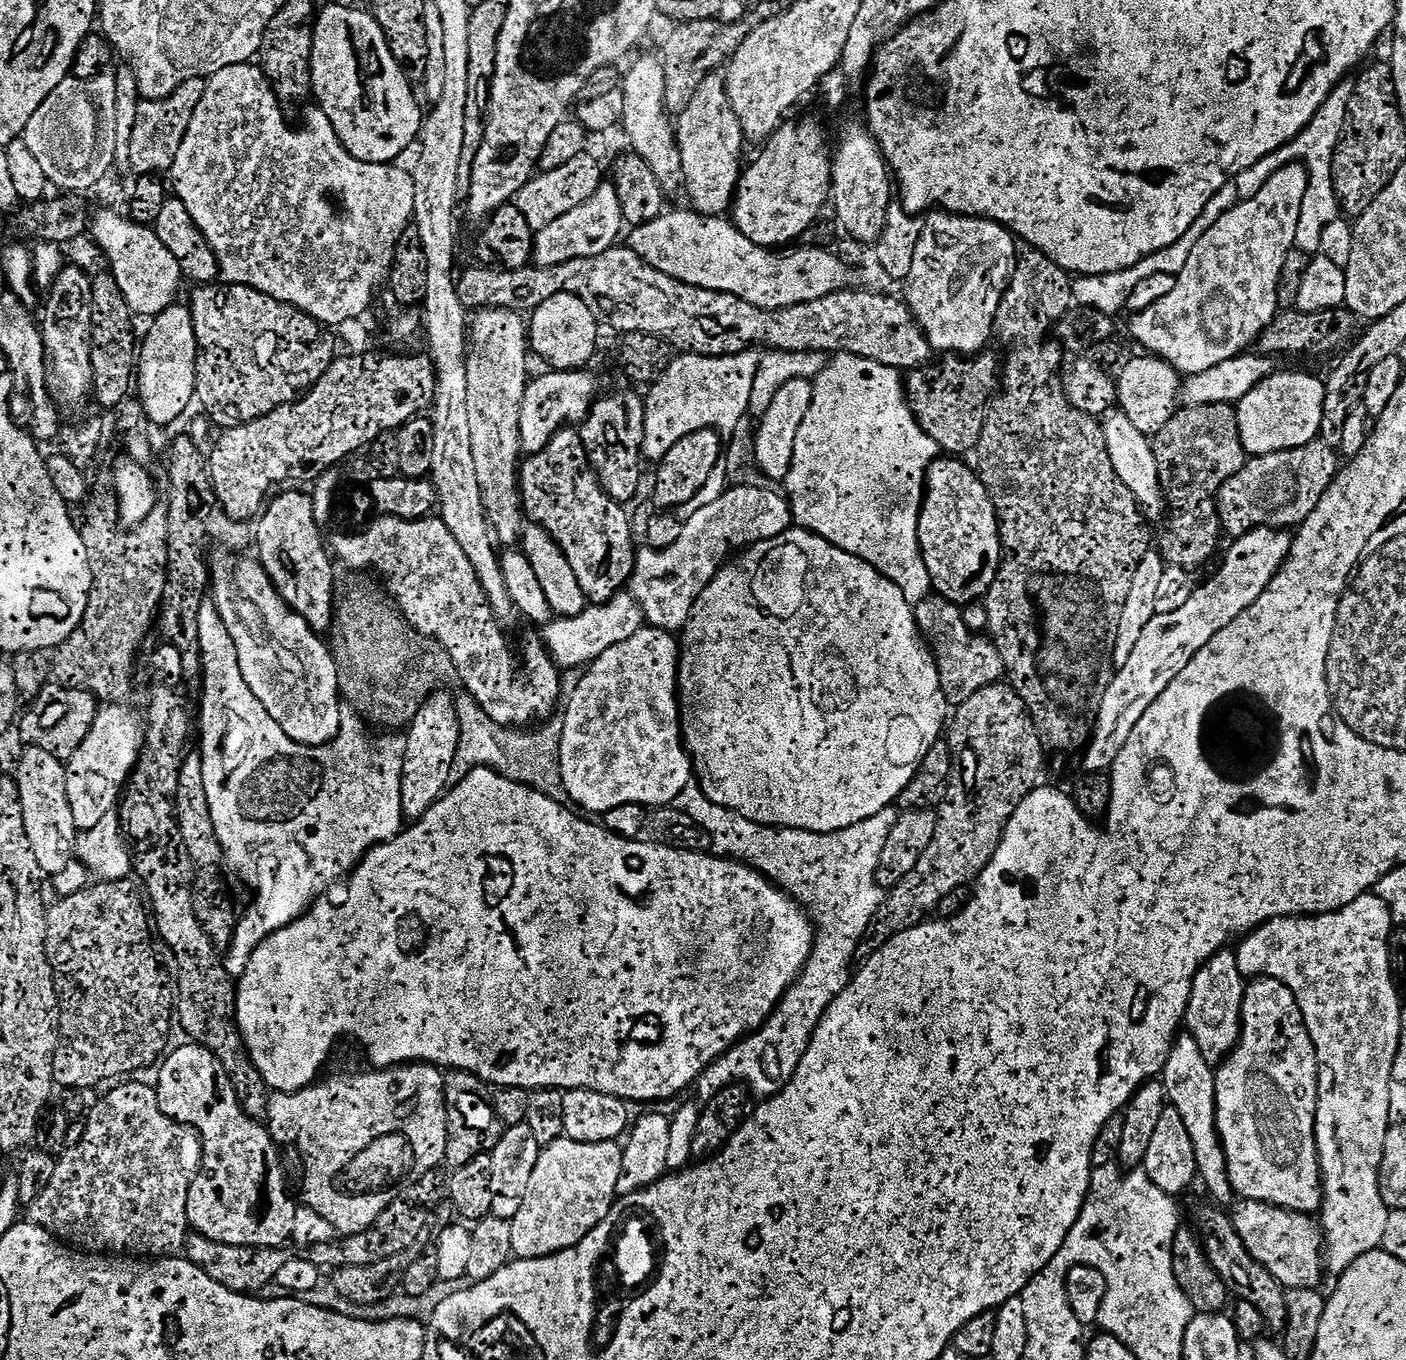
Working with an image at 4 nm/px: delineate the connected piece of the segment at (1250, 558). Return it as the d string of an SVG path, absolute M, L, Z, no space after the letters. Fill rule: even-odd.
M1255 527L1245 531L1228 550L1220 570L1216 576L1199 587L1197 585L1188 600L1180 604L1184 609L1184 628L1182 636L1178 634L1178 628L1174 628L1174 634L1170 638L1170 632L1166 632L1166 638L1158 638L1158 622L1147 621L1142 634L1136 639L1134 646L1140 650L1140 670L1164 670L1166 666L1184 668L1187 663L1196 657L1209 645L1210 641L1218 633L1224 632L1237 617L1248 611L1248 608L1256 602L1269 582L1280 571L1291 552L1291 535L1272 530L1273 527ZM1256 560L1264 560L1264 568L1256 564ZM1248 580L1256 580L1256 584L1248 584Z

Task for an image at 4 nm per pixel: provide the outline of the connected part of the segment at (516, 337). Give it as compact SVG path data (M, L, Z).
M482 308L471 317L466 332L466 359L468 377L466 378L466 402L470 406L470 447L474 450L474 467L481 487L481 498L485 506L491 531L495 539L504 546L521 543L526 527L524 501L520 499L520 466L522 449L520 447L520 411L522 398L530 383L528 376L528 356L530 357L530 328L519 311L511 308Z

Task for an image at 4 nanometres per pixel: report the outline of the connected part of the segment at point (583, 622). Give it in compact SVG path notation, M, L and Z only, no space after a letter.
M623 592L615 596L608 604L589 605L580 615L572 617L557 617L549 625L543 627L542 640L549 651L549 656L555 661L558 668L567 670L570 668L587 667L593 661L606 654L613 646L618 646L621 642L626 642L637 634L640 628L645 627L644 610L640 603L633 598L630 592Z

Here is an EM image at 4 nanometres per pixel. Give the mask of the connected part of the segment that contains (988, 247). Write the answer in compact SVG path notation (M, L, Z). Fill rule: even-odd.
M933 210L923 217L923 221L921 237L918 238L918 246L914 252L914 264L906 281L906 287L908 287L908 296L906 295L907 306L912 312L912 317L920 323L920 328L933 350L937 353L946 352L942 354L955 354L960 358L971 358L985 351L989 347L988 339L993 339L998 306L1002 302L1004 292L1008 288L1008 283L1012 281L1012 275L1016 269L1018 259L1017 237L1013 236L1008 229L1003 228L998 222L985 220L982 216L960 216L956 212Z

